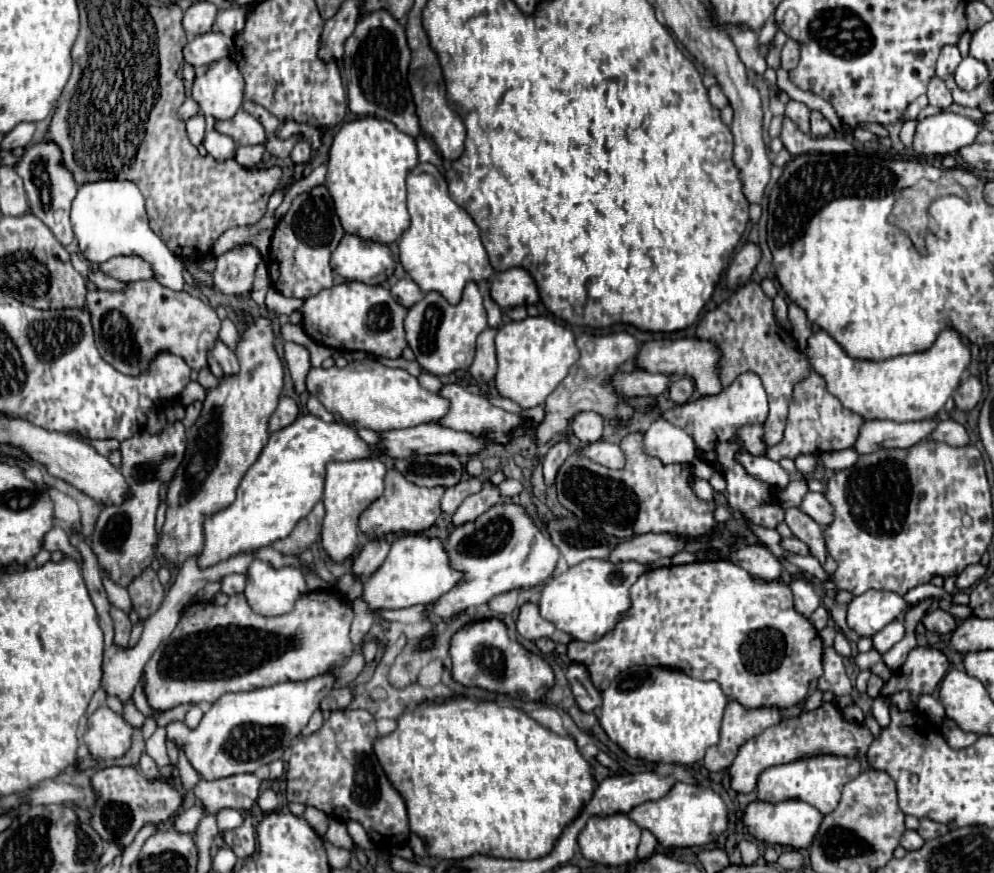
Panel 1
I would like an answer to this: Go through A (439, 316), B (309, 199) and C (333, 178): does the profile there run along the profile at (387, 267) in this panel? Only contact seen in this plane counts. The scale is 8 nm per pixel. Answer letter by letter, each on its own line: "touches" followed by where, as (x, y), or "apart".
A: apart
B: touches (332, 252)
C: touches (367, 239)

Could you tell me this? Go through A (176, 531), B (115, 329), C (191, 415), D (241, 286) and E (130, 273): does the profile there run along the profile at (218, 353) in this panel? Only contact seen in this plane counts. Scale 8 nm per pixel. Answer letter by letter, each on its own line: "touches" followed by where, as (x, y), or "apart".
A: touches (238, 365)
B: touches (209, 351)
C: apart
D: apart
E: apart

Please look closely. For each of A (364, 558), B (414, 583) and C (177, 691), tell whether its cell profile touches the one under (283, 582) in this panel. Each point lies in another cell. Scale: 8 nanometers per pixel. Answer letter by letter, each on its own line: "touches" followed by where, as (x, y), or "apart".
A: apart
B: apart
C: touches (270, 615)

